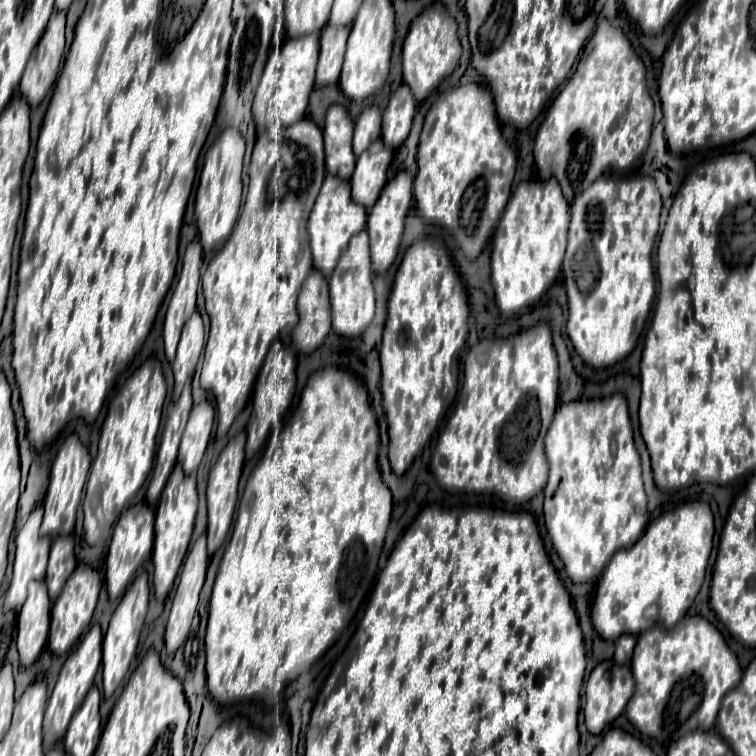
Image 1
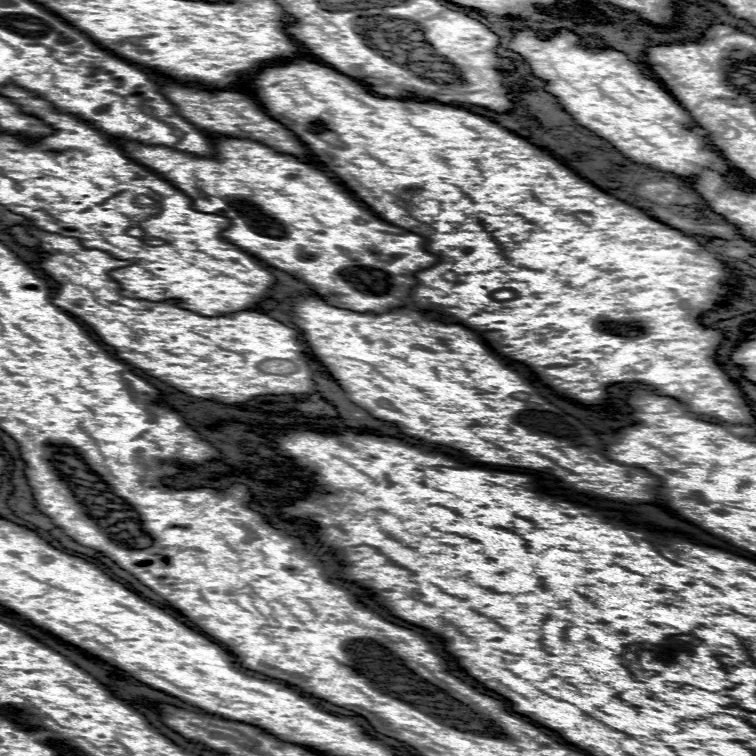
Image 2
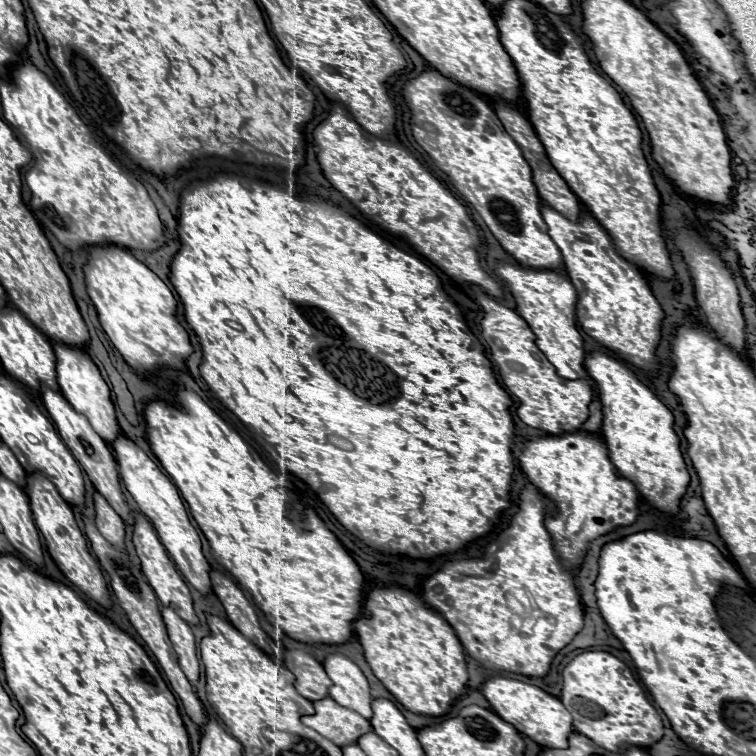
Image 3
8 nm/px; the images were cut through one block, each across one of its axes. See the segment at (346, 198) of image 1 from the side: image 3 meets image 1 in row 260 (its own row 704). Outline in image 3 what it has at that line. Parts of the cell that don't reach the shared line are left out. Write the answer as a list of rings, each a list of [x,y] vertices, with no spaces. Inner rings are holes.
[[[332,698],[316,700],[314,708],[316,714],[302,716],[302,722],[340,748],[354,744],[360,736],[372,732],[372,726],[366,718],[346,710],[344,706],[338,706]]]

